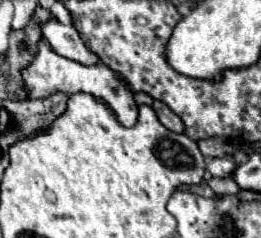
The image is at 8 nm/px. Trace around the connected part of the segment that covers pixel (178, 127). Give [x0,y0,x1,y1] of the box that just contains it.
[151,101,183,133]

